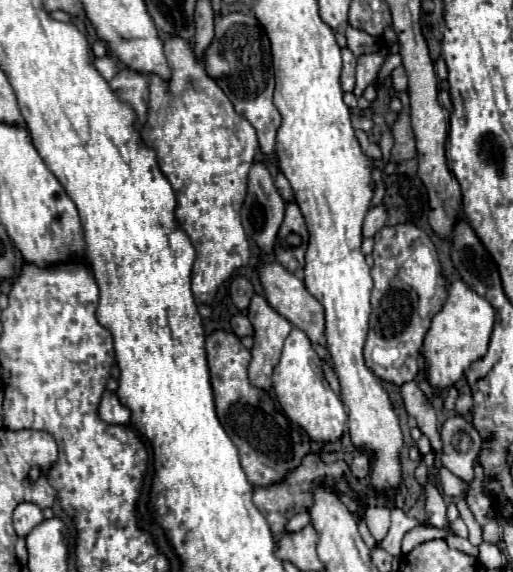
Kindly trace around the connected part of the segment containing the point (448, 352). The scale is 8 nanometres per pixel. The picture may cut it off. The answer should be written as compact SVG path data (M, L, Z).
M454 280L448 290L448 298L442 310L432 318L432 324L426 332L422 354L428 366L428 380L436 388L444 388L460 380L464 370L480 360L488 350L488 340L494 326L494 308L490 302L476 294L464 280Z

